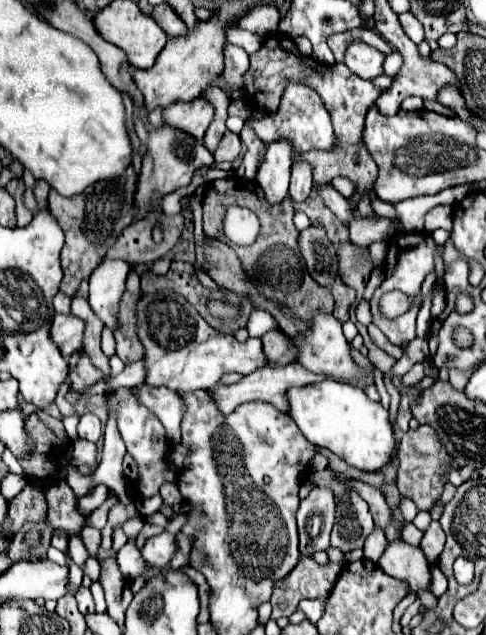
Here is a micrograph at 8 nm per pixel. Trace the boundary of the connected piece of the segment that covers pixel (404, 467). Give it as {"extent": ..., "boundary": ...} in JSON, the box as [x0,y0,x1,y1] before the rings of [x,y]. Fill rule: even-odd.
{"extent":[396,425,458,511],"boundary":[[[420,425],[418,429],[408,429],[400,437],[400,449],[398,449],[398,477],[396,487],[400,489],[402,497],[416,503],[418,511],[430,511],[438,497],[442,495],[442,489],[448,481],[446,473],[450,469],[458,469],[458,463],[452,459],[452,455],[442,445],[440,437],[430,425]]]}

